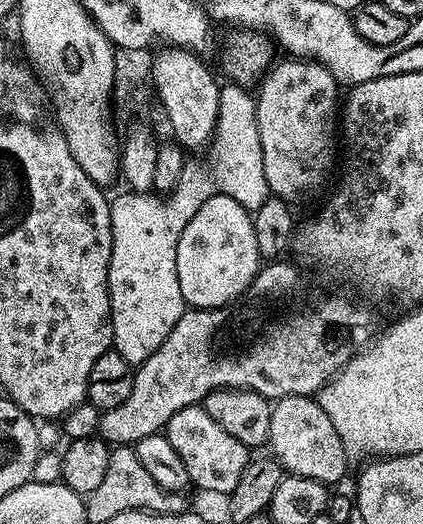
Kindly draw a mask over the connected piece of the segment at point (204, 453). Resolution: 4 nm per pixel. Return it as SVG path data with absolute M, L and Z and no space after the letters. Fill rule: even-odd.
M201 405L186 407L177 413L167 423L165 436L167 443L175 450L177 458L183 462L187 475L203 491L216 491L220 497L230 495L233 489L237 489L237 481L241 481L241 473L245 473L249 462L249 449L237 441Z

